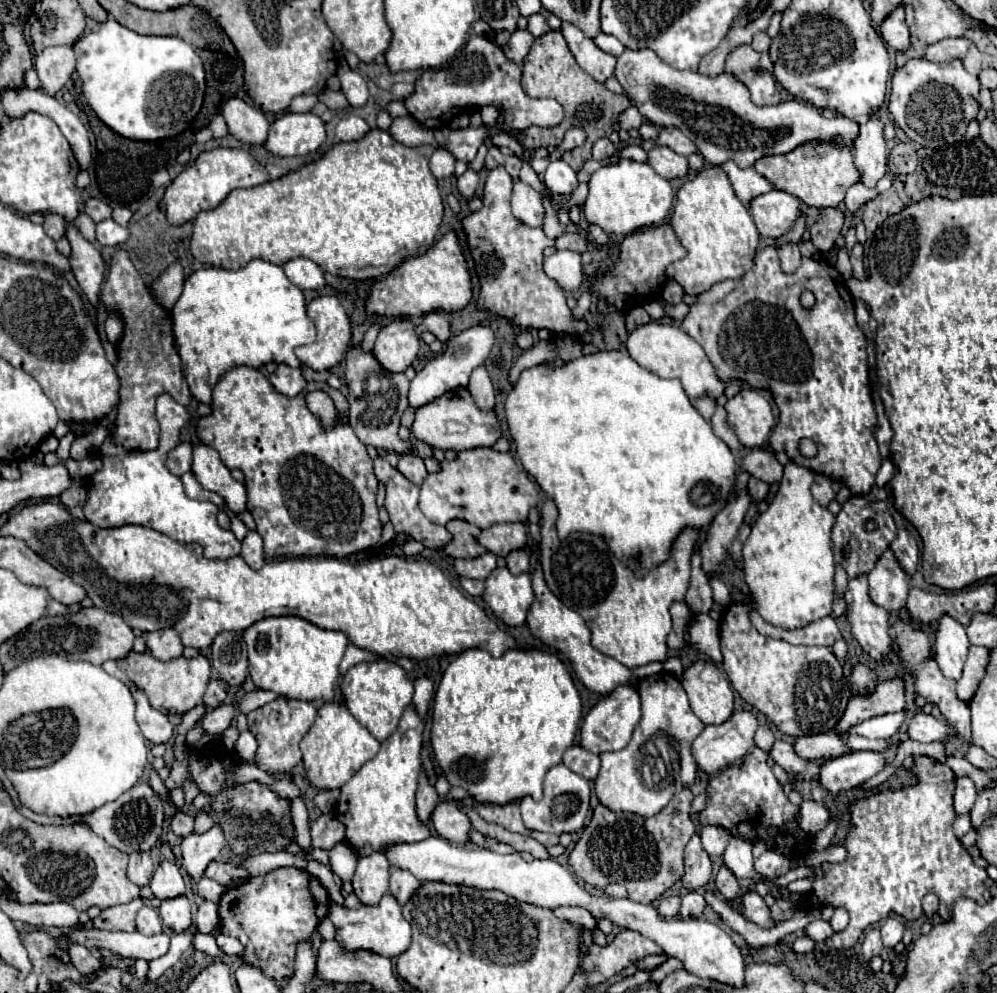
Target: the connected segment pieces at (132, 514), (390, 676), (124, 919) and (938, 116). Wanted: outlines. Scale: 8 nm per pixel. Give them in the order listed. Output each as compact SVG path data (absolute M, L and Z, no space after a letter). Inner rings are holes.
M163 393L157 399L155 414L161 430L159 447L157 449L153 449L153 451L133 451L133 449L123 449L119 443L113 441L113 437L107 437L103 441L103 445L99 447L99 453L103 453L103 467L91 475L87 501L83 505L85 519L89 523L95 523L97 527L119 527L119 525L127 525L127 523L151 527L151 529L171 537L173 541L179 541L179 543L199 543L203 547L203 553L209 559L229 559L229 557L239 555L239 551L241 551L239 539L233 535L233 531L221 529L217 525L217 511L219 511L219 507L209 503L209 501L193 501L193 499L189 499L185 495L185 491L183 491L181 477L173 475L167 469L167 455L169 455L171 449L175 449L179 445L180 430L191 419L189 411L187 411L185 406L177 403L171 395Z
M395 659L363 661L353 665L343 677L343 695L347 709L359 723L363 723L379 741L387 739L395 731L399 717L411 705L413 699L413 679L407 671L395 663Z
M133 899L127 905L117 905L103 909L97 919L93 919L93 925L97 929L105 931L135 931L135 913L143 907L141 899Z
M911 59L893 73L889 113L893 115L895 125L903 129L911 141L935 149L963 139L967 123L975 119L979 111L977 95L979 79L969 75L959 59L953 59L951 63Z

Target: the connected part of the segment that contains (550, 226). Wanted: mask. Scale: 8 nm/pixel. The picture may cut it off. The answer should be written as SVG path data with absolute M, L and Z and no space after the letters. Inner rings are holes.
M541 197L543 199L543 207L545 207L545 221L543 221L543 233L549 237L549 239L557 239L559 235L565 233L565 227L559 223L559 217L557 217L557 209L551 205L551 201L547 197Z

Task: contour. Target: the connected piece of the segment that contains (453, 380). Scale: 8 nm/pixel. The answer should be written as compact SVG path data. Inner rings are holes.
M473 325L469 329L465 329L463 333L459 333L457 337L449 339L445 343L445 351L441 355L437 355L435 359L431 359L411 381L411 389L409 389L409 405L413 409L419 409L431 401L435 401L437 397L441 397L443 393L455 389L455 387L467 387L469 383L469 375L477 365L483 365L485 359L489 357L491 349L495 345L495 333L491 327L487 325Z

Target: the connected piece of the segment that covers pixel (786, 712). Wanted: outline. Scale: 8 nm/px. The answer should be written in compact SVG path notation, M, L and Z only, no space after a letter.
M737 603L729 605L721 619L721 653L723 653L723 667L731 685L747 703L751 703L757 711L765 713L781 733L791 737L827 733L843 717L843 711L849 701L849 691L847 685L841 681L845 677L841 663L835 659L829 647L803 647L803 645L797 647L789 645L787 641L775 641L771 637L763 637L751 625L747 607Z

